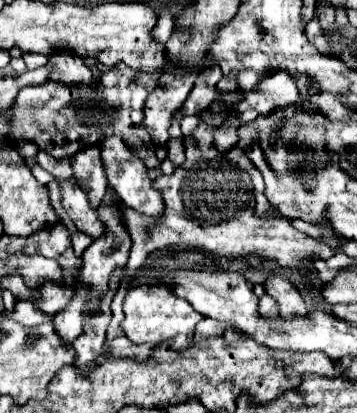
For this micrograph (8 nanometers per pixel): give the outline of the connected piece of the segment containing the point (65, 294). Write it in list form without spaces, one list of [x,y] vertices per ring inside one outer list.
[[[46,283],[42,289],[42,299],[40,301],[34,301],[38,309],[42,309],[46,315],[56,315],[60,313],[72,299],[74,295],[74,287],[70,283],[66,285],[52,285],[52,283]]]

